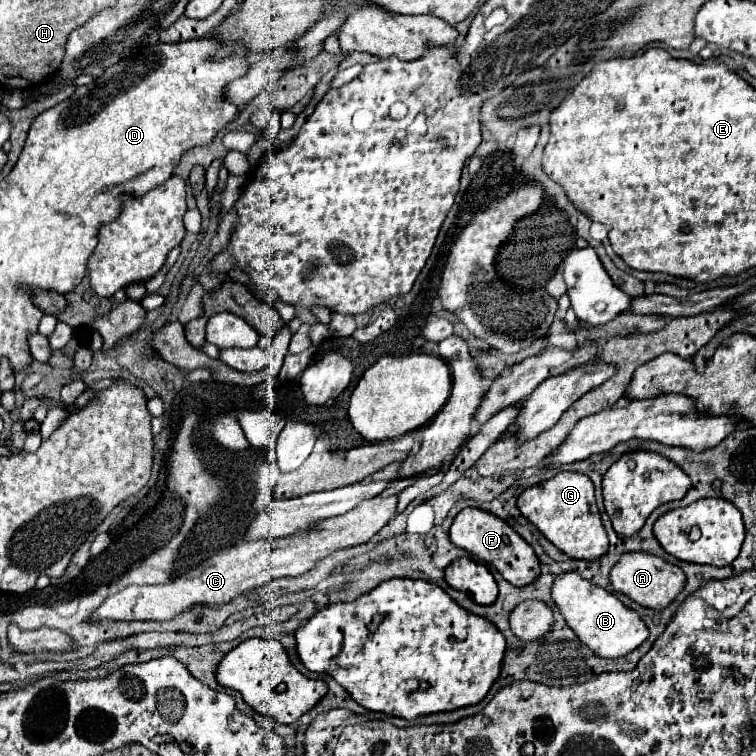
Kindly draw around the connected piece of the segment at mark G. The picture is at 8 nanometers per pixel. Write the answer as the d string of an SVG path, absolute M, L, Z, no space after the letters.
M561 471L545 483L529 487L517 501L519 511L529 519L559 551L567 557L597 561L609 551L609 537L603 529L599 509L595 505L593 483L583 473Z

